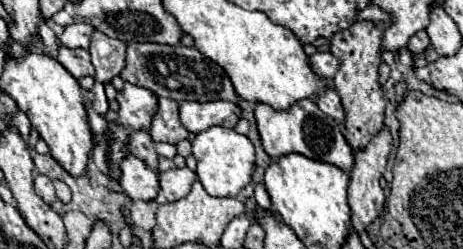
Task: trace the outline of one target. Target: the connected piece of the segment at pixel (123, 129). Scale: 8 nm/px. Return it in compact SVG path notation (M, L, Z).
M124 85L124 91L118 93L118 105L120 105L120 121L112 123L112 133L116 137L114 145L108 151L108 157L112 161L112 171L110 175L116 179L120 175L118 169L118 161L126 155L126 151L122 149L128 143L128 137L142 127L150 127L150 119L156 113L156 105L158 105L158 97L138 85Z

